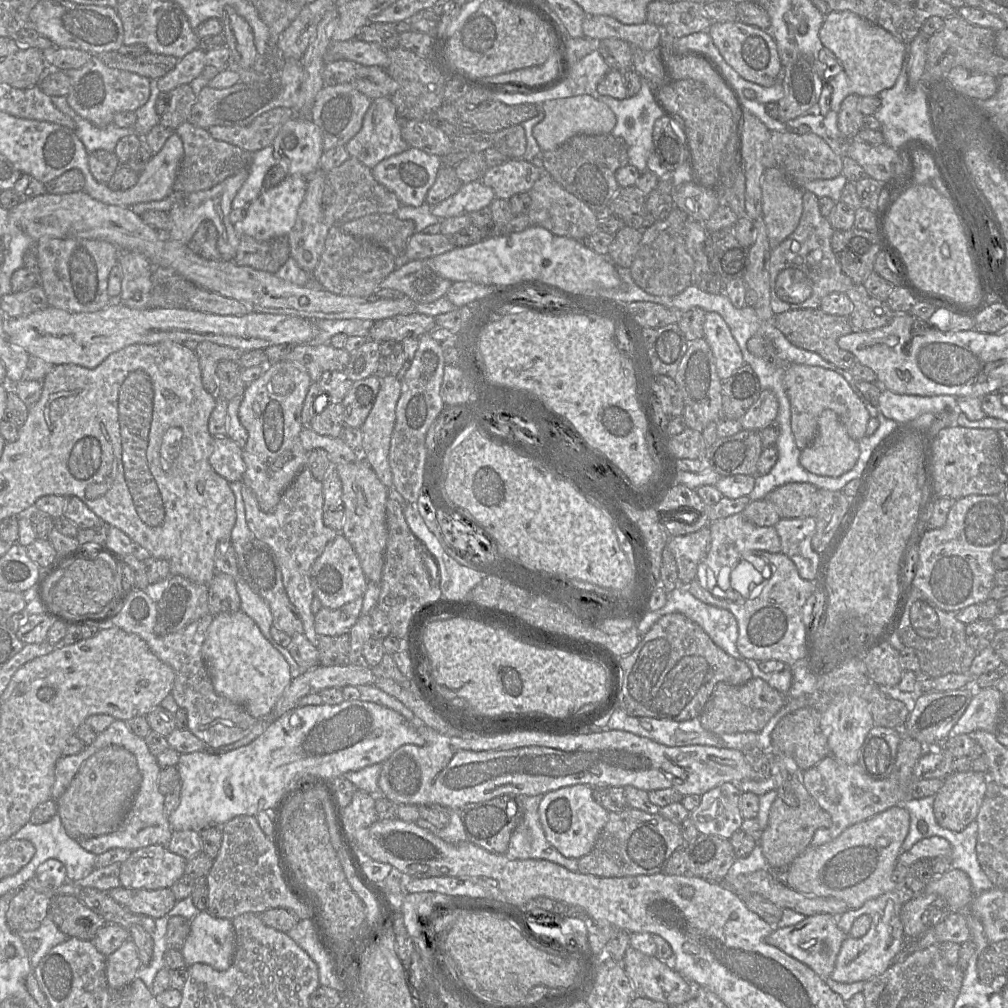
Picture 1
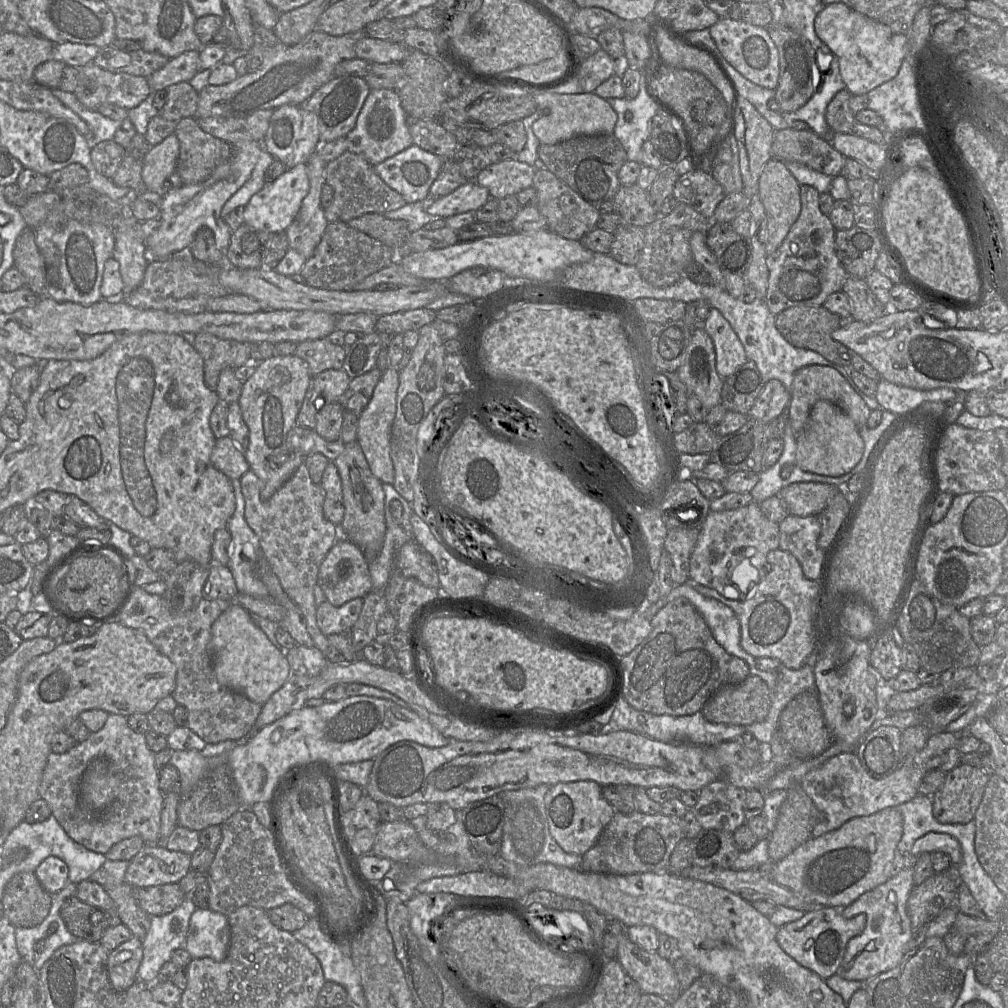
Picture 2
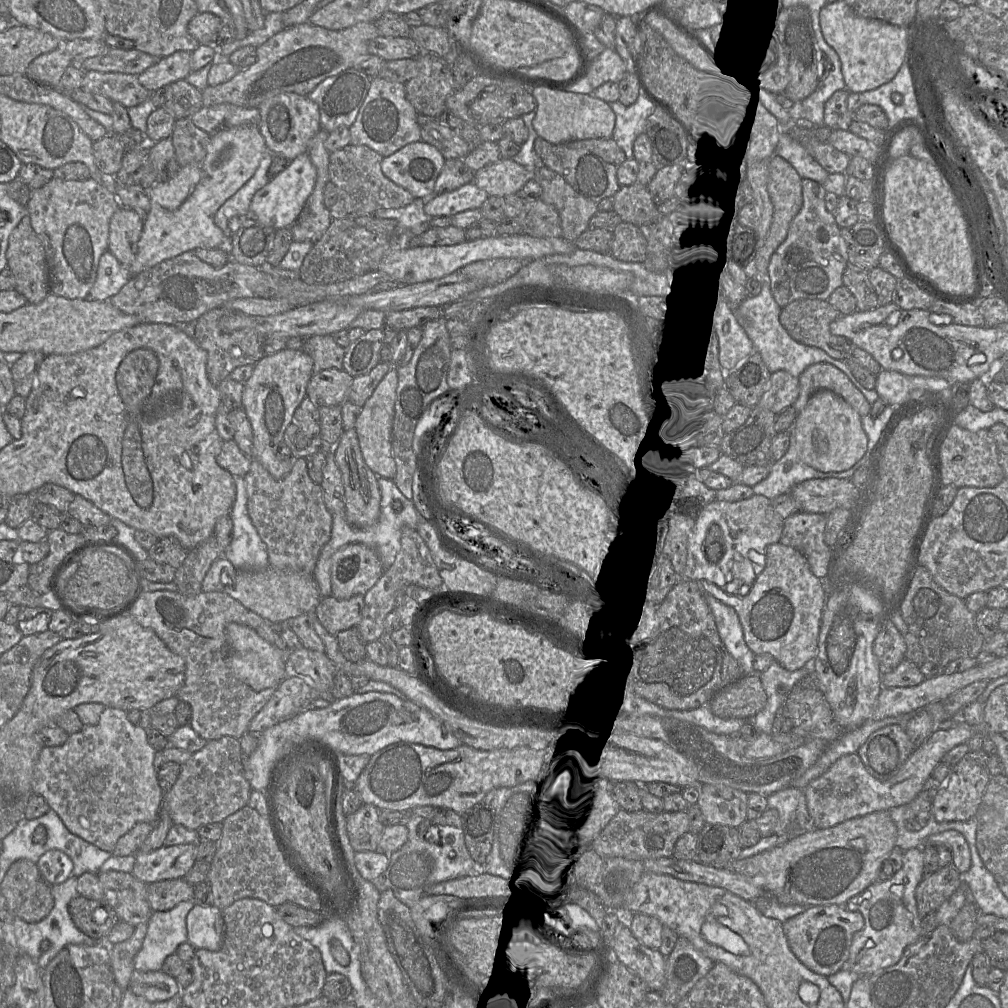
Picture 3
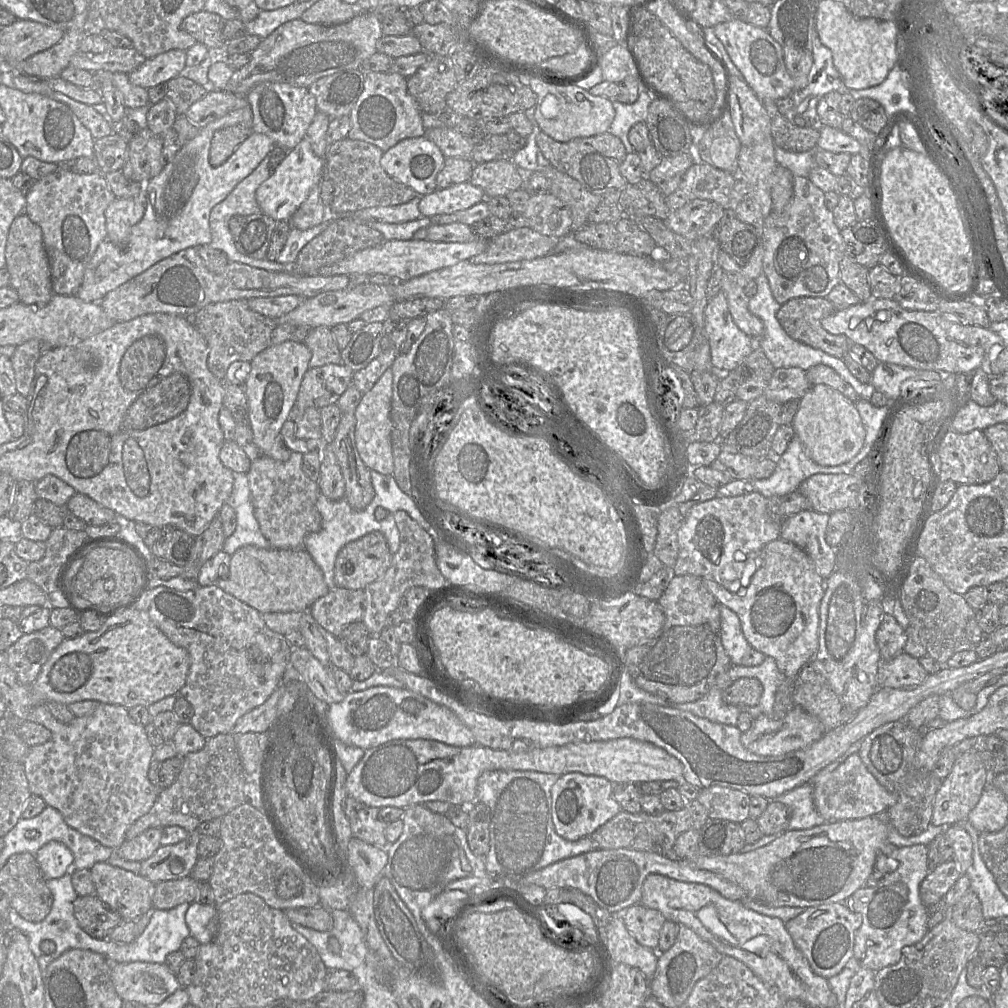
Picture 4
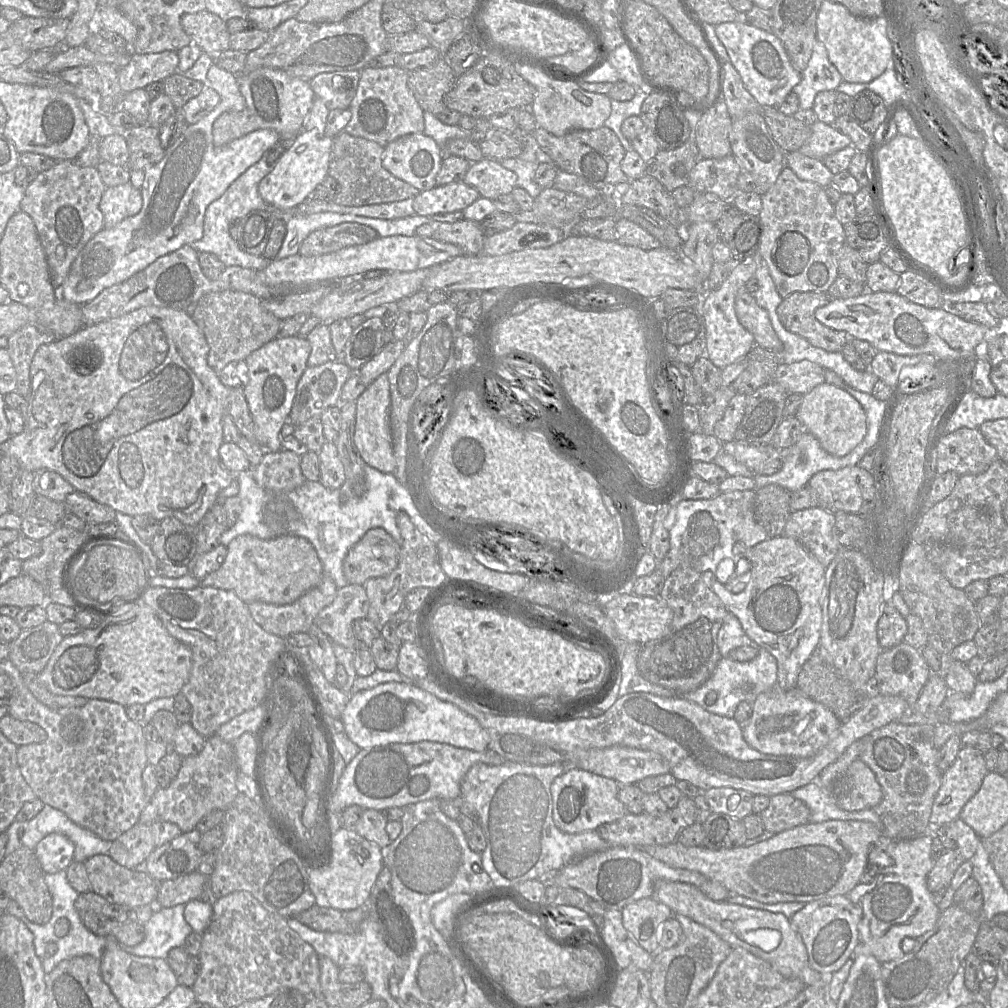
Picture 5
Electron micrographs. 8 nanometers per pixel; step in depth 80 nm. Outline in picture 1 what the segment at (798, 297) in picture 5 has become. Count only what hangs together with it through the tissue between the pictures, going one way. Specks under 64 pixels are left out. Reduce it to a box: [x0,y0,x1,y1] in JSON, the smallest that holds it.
[774,308,858,369]

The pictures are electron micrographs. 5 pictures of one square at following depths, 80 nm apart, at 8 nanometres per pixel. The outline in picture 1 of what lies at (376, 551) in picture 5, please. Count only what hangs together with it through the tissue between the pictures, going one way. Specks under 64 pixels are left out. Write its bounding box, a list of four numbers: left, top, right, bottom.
[311,532,368,609]

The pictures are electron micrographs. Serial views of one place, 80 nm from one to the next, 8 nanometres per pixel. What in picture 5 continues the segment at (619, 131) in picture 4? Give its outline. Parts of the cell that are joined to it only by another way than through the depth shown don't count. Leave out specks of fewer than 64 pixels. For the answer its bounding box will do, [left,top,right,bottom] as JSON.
[604,88,647,151]

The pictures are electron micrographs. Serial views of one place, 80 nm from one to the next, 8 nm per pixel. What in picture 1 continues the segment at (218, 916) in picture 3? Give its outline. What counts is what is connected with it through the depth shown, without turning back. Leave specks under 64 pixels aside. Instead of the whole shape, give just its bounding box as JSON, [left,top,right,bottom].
[180,911,236,971]

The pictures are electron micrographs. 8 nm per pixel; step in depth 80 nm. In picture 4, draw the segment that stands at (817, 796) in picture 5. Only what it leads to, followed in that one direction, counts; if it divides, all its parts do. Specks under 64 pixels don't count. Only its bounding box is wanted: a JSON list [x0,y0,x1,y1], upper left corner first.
[775,783,826,831]

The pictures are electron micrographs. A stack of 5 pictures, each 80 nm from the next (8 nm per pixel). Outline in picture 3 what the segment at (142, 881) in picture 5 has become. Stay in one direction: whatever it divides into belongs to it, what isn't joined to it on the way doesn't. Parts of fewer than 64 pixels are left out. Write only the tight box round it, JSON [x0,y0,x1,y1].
[97,870,153,927]

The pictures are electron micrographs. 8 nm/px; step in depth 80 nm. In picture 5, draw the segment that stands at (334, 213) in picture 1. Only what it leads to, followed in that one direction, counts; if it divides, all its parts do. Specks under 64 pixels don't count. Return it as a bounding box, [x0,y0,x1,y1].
[328,132,420,206]

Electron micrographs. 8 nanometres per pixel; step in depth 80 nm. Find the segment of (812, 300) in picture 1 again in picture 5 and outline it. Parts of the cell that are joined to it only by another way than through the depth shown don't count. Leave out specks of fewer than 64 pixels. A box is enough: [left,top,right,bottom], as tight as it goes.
[759,166,845,298]

